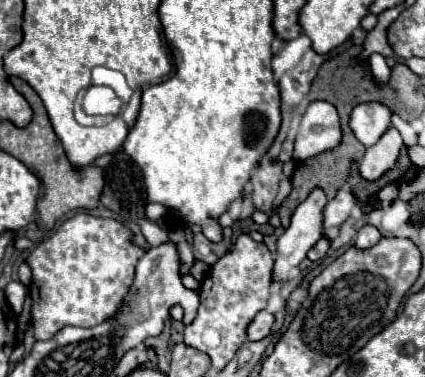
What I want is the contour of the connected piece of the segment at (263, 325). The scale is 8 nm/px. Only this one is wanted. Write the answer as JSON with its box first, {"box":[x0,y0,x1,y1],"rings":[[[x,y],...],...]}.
{"box":[246,310,274,340],"rings":[[[266,310],[258,312],[254,316],[254,320],[248,324],[248,330],[246,330],[248,340],[262,340],[262,338],[266,338],[270,328],[272,328],[272,324],[274,324],[274,316],[270,312],[266,312]]]}

